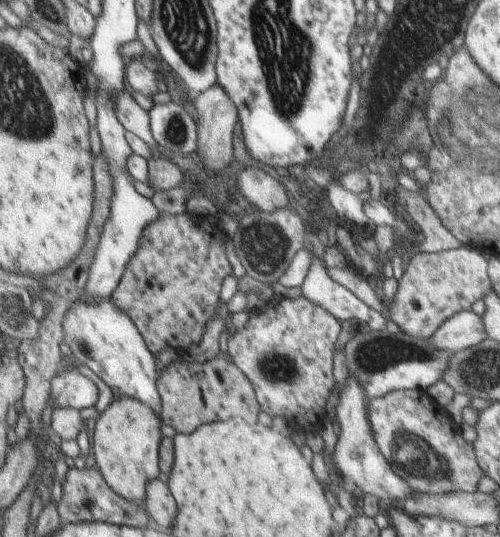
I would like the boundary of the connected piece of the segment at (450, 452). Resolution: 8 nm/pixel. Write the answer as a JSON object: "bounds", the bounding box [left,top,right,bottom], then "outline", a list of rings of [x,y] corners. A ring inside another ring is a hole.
{"bounds":[367,389,484,495],"outline":[[[416,389],[391,390],[384,396],[368,402],[367,421],[374,442],[388,464],[392,464],[394,456],[394,434],[400,434],[400,430],[416,434],[426,444],[430,444],[430,448],[438,456],[442,456],[442,480],[408,480],[414,491],[429,495],[448,494],[454,491],[475,492],[477,482],[484,474],[476,465],[474,445],[460,436],[459,426],[434,398]]]}

